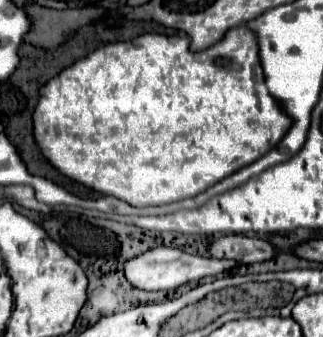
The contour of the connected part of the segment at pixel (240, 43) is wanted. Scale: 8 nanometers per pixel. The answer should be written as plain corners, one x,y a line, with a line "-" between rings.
246,25
234,27
232,33
228,33
228,37
224,37
224,41
220,41
220,45
214,45
212,49
204,49
200,53
190,51
188,37
178,37
178,35
166,37
160,33
146,33
132,41
126,41
126,43
104,45
104,47
96,49
96,53
90,53
84,61
76,61
76,65
70,65
68,69
64,69
64,73
50,79
40,89
40,101
34,111
34,139
40,147
40,151
44,153
44,157
62,175
66,175
94,191
100,191
104,195
118,197
134,207
166,205
166,203
176,203
180,199
196,197
204,189
216,185
218,181
226,179
228,175
232,175
232,173
240,171
242,167
248,167
254,161
258,161
260,157
264,157
270,149
274,149
284,139
284,135
288,133
290,127
292,127
292,119
286,115
280,101
276,97
272,97
272,93
266,87
264,69
260,63
258,39
256,39
254,31
248,29

